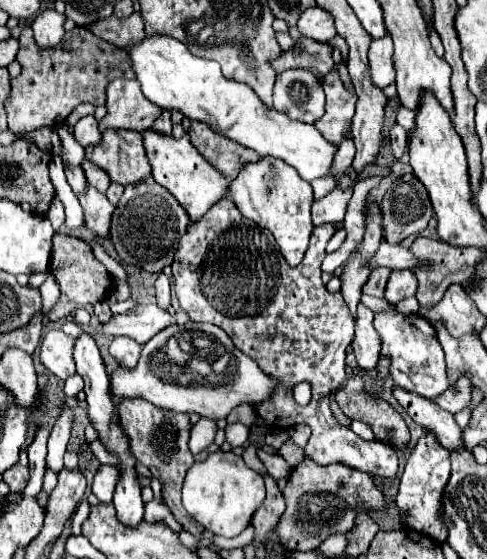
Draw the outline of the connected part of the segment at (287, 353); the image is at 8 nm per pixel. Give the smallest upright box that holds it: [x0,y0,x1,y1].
[171,197,399,479]

